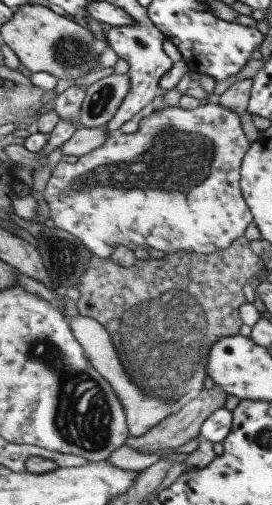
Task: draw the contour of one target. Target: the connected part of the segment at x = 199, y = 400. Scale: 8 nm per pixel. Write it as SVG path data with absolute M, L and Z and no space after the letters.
M214 386L212 389L204 389L197 398L180 407L177 412L168 416L160 424L153 426L146 434L141 437L128 437L125 444L139 452L160 452L160 450L166 450L166 448L184 446L190 440L200 437L202 423L215 410L224 406L226 395L227 392L219 386Z

